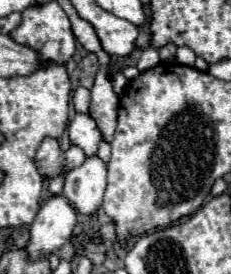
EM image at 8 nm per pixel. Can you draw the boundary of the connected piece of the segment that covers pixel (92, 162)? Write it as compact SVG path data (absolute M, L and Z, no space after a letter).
M89 157L85 163L65 175L63 195L81 215L95 213L103 203L107 183L107 165L99 157Z

